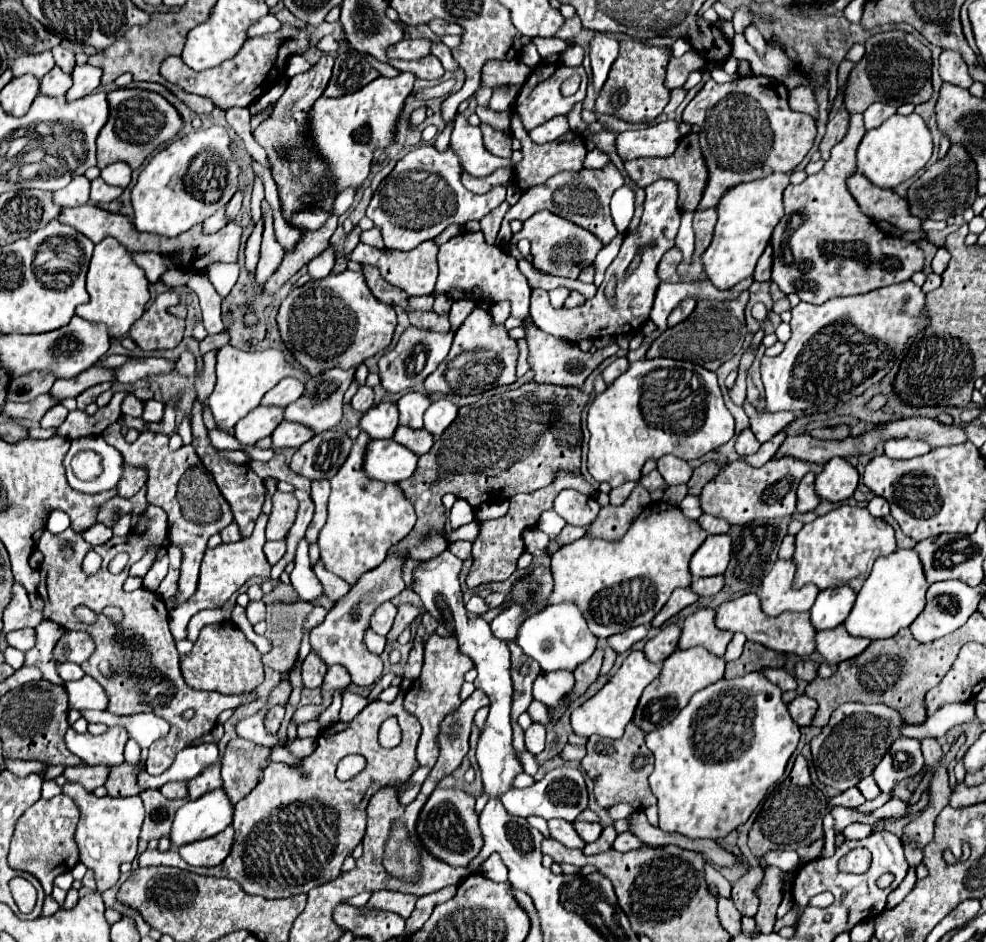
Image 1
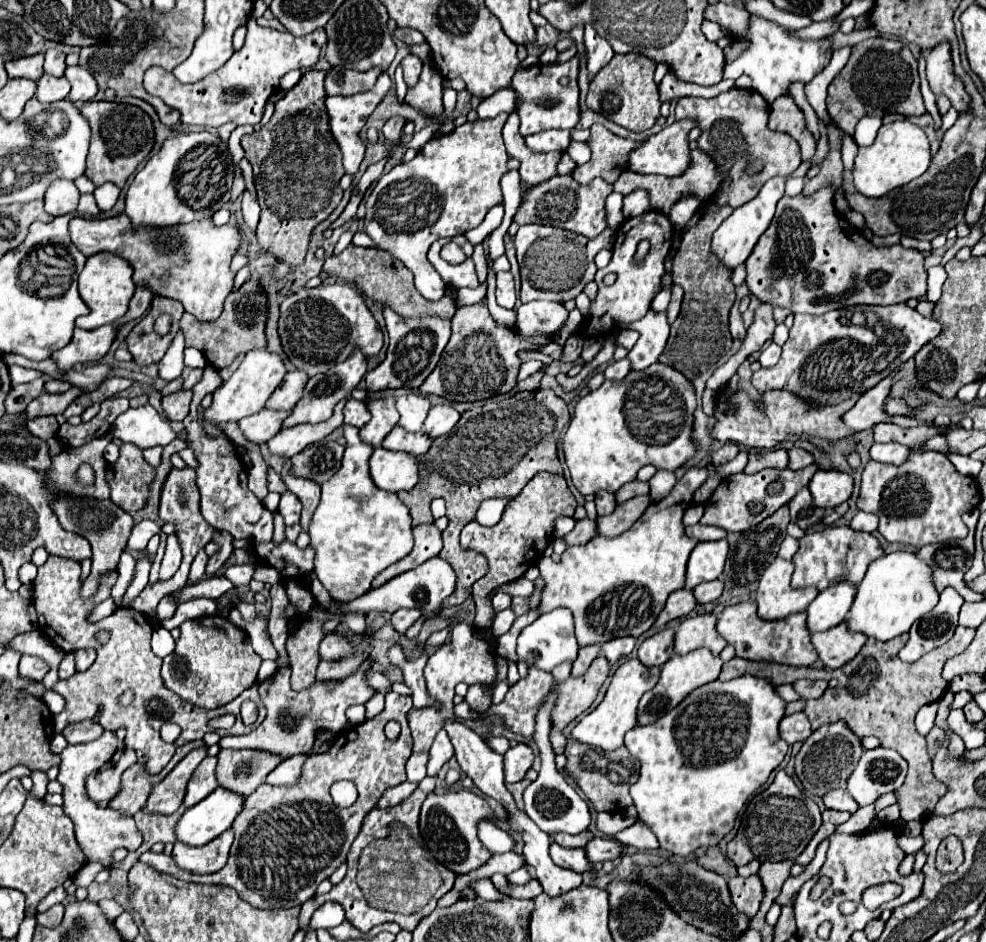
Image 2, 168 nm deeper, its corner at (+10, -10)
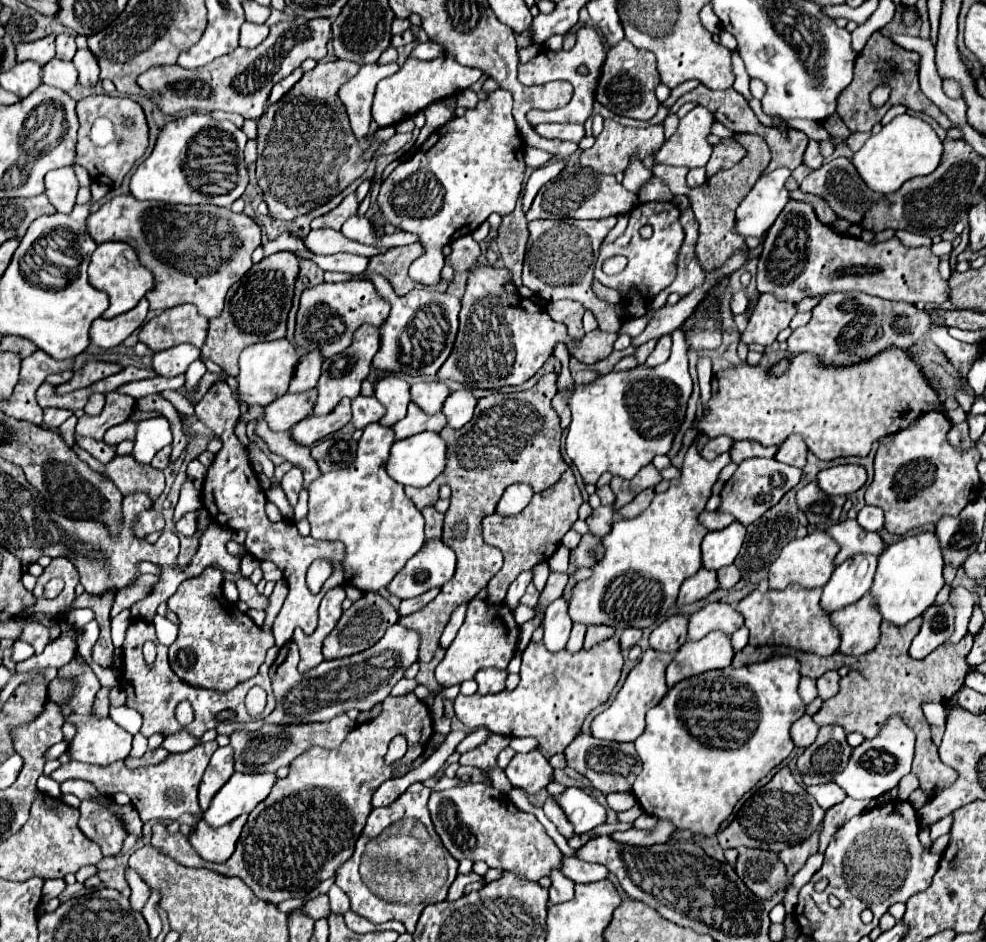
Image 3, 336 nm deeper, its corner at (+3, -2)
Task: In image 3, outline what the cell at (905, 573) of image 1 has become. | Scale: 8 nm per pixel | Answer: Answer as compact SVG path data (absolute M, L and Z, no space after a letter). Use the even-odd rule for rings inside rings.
M922 532L918 536L908 536L892 546L888 546L878 556L878 568L874 576L872 590L868 592L874 598L874 604L884 620L904 626L906 622L920 616L928 606L934 604L940 588L944 586L942 578L942 552L934 532Z

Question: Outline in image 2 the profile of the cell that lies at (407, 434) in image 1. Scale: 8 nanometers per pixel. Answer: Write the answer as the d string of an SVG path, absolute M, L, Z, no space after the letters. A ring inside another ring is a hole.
M395 426L391 434L383 440L383 448L387 450L399 450L399 452L411 452L415 456L425 454L431 448L431 436L425 432L407 432L403 426Z

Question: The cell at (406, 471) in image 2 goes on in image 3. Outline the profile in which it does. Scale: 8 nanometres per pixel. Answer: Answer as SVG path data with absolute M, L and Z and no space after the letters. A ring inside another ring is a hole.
M422 432L394 442L386 472L404 486L424 488L444 470L444 460L446 444L440 434Z

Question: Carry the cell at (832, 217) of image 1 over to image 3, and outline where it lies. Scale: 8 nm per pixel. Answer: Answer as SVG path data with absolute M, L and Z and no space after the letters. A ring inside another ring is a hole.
M792 198L764 238L756 284L758 292L770 292L786 302L832 292L864 292L884 300L930 302L936 306L948 300L948 282L940 278L938 256L930 248L906 248L896 236L870 244L836 232L818 220L812 204Z

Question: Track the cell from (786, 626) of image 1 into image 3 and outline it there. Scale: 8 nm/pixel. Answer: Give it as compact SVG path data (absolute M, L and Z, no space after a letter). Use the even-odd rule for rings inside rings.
M790 584L786 590L768 590L768 592L760 592L754 590L752 594L748 594L746 598L742 598L736 606L736 610L744 616L746 620L746 628L750 630L750 646L790 646L794 650L802 650L802 652L812 652L812 654L820 654L820 656L828 656L834 654L840 646L840 636L838 630L834 630L834 626L828 620L828 614L820 608L820 588L812 588L812 590L804 590L796 584Z

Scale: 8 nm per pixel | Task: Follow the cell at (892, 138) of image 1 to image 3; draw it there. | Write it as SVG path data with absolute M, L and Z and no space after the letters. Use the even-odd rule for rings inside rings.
M902 114L888 122L878 134L872 134L866 144L852 156L852 164L856 166L862 180L870 190L880 194L896 192L906 180L914 176L926 176L936 170L942 158L942 142L932 130L928 122L922 118Z

